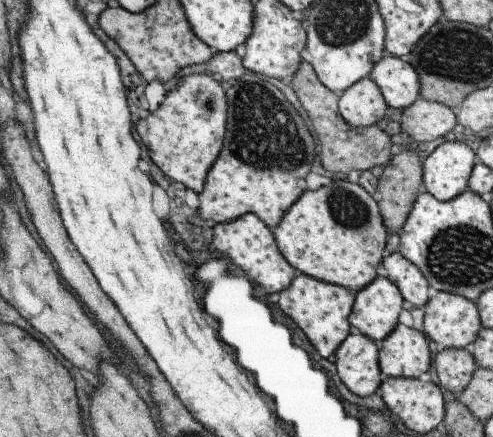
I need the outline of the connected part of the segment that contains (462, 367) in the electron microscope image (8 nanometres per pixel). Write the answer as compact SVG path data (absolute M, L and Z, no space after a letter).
M444 349L434 358L438 385L456 396L470 384L477 364L470 349Z

